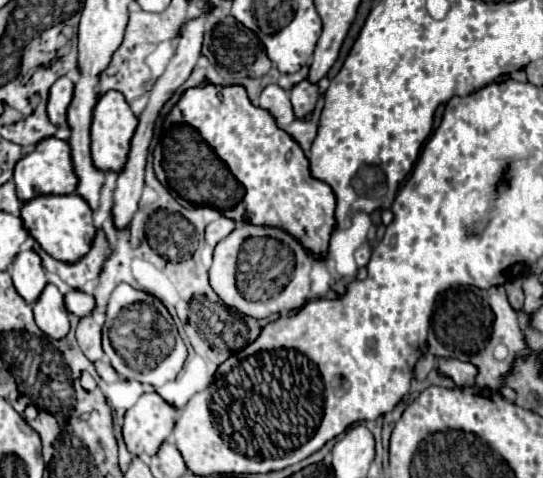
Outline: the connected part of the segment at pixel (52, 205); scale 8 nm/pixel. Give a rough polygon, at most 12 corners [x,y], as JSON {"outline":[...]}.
{"outline":[[76,195],[22,205],[24,229],[54,259],[74,263],[94,239]]}

